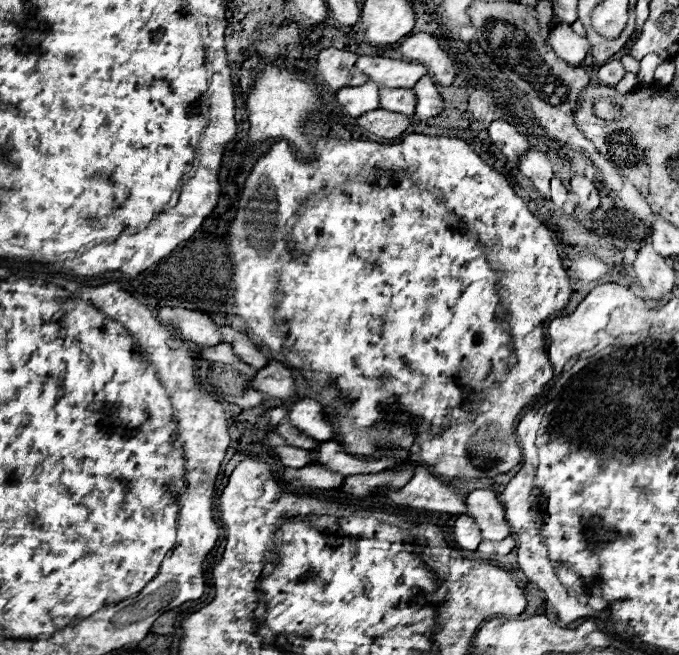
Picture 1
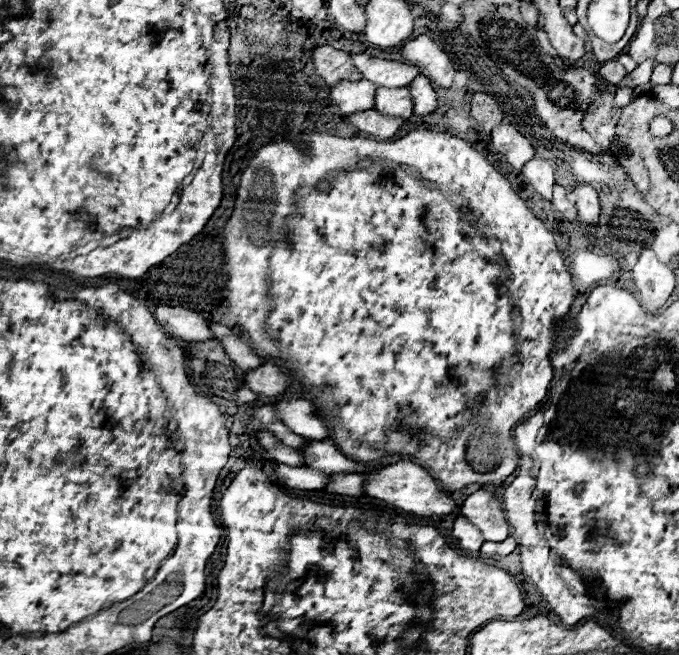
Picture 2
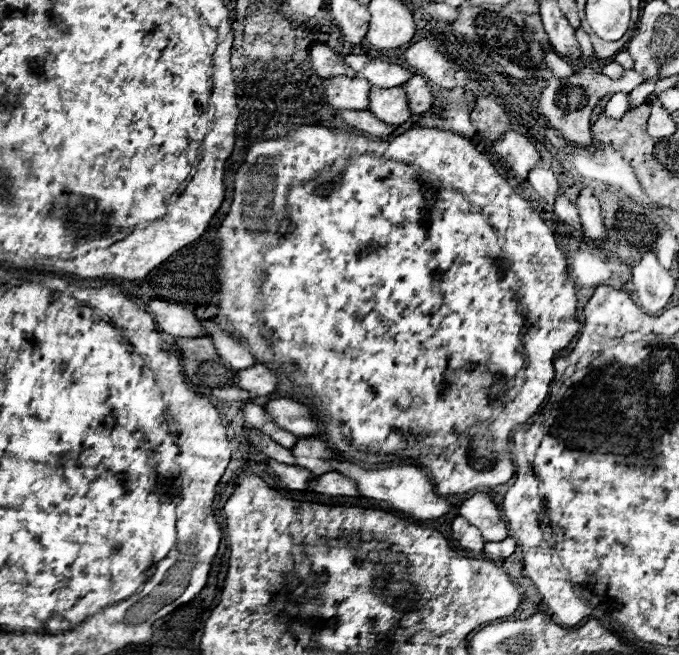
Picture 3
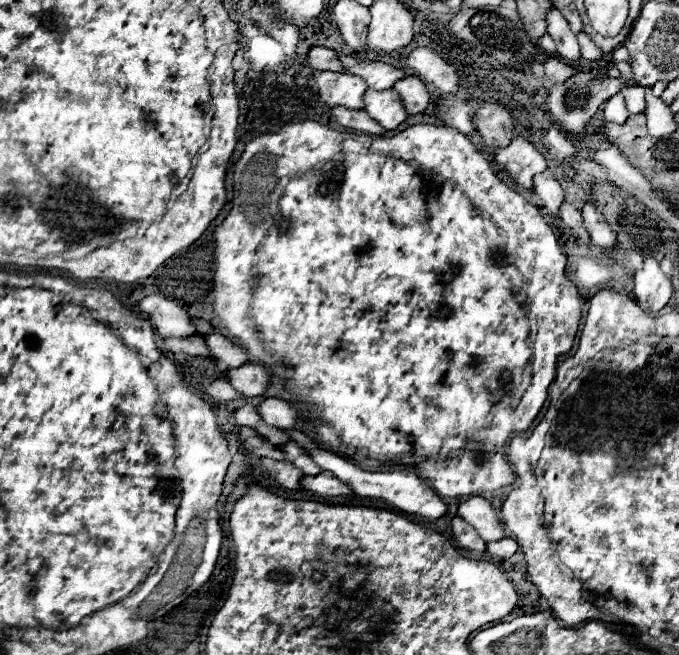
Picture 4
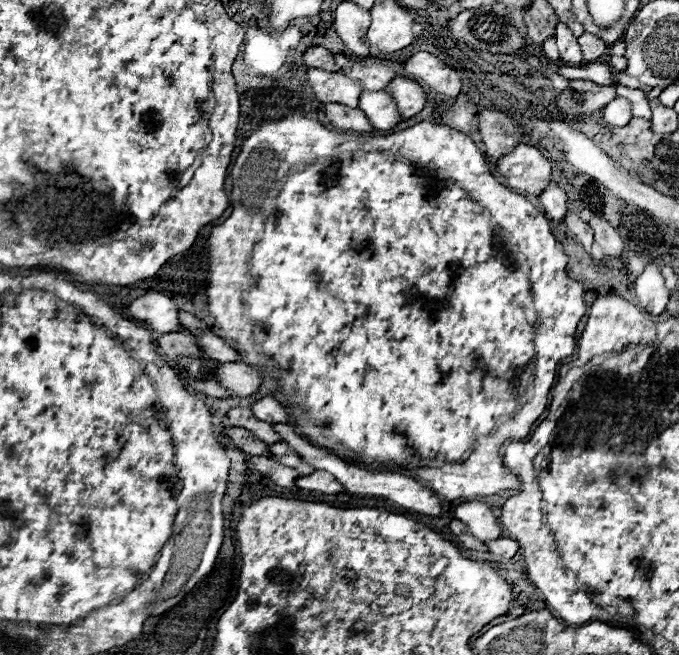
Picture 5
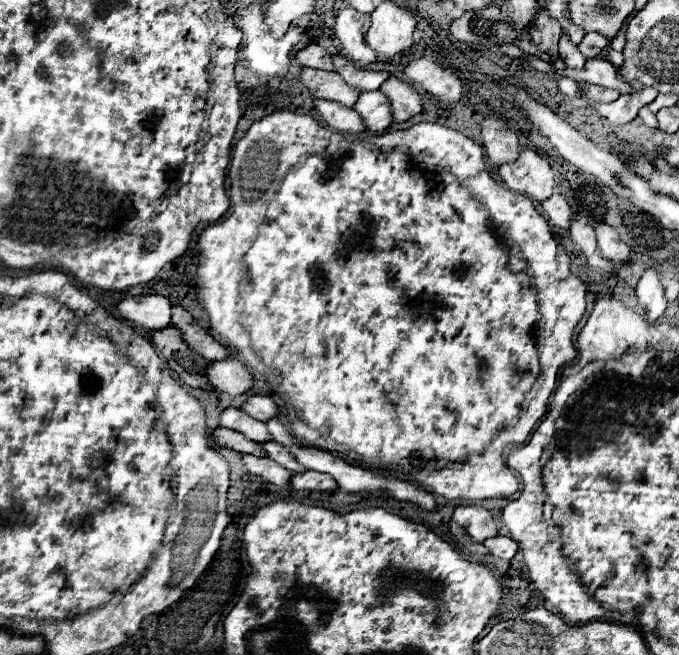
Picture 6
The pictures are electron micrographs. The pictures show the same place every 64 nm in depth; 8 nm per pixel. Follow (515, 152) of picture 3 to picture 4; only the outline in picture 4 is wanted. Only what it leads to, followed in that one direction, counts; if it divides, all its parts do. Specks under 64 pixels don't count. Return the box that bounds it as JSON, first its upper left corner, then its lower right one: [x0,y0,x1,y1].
[496,138,546,190]

